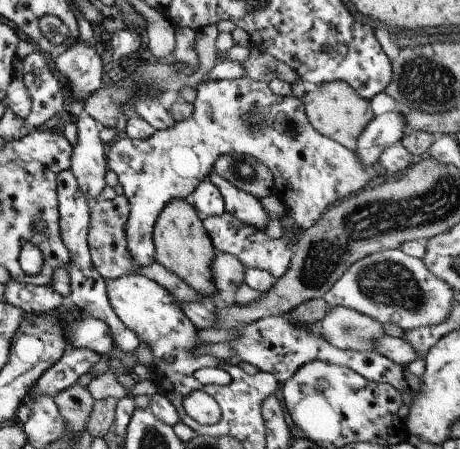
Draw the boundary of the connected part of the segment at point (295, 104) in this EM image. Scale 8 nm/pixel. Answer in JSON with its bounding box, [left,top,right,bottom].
[105,76,385,266]

